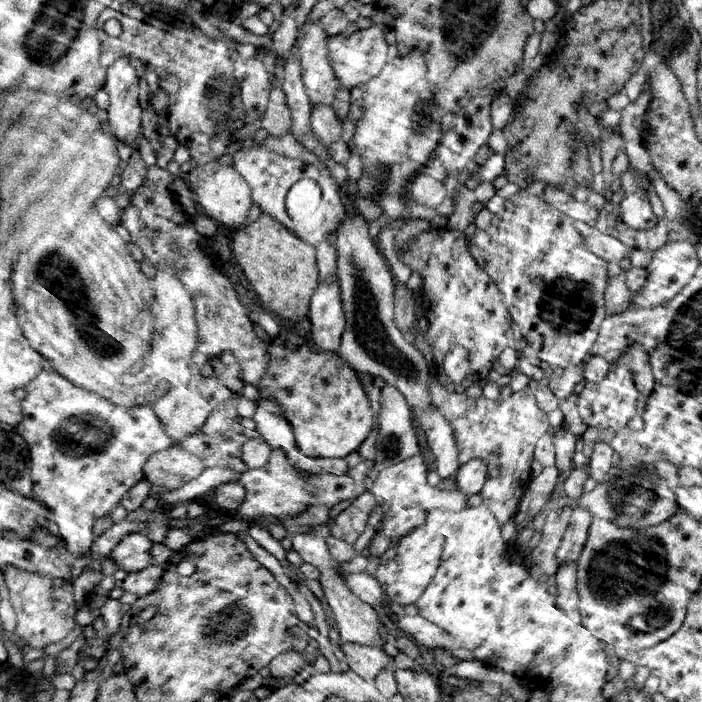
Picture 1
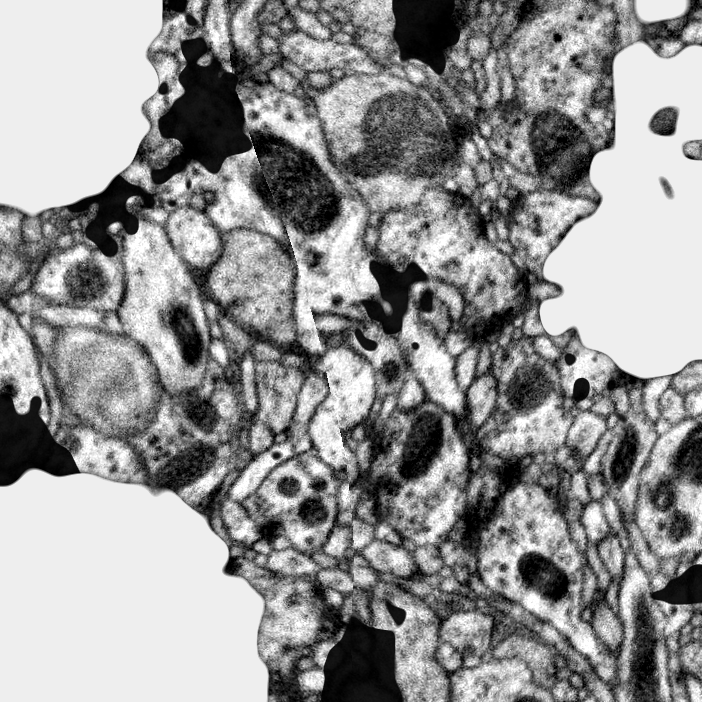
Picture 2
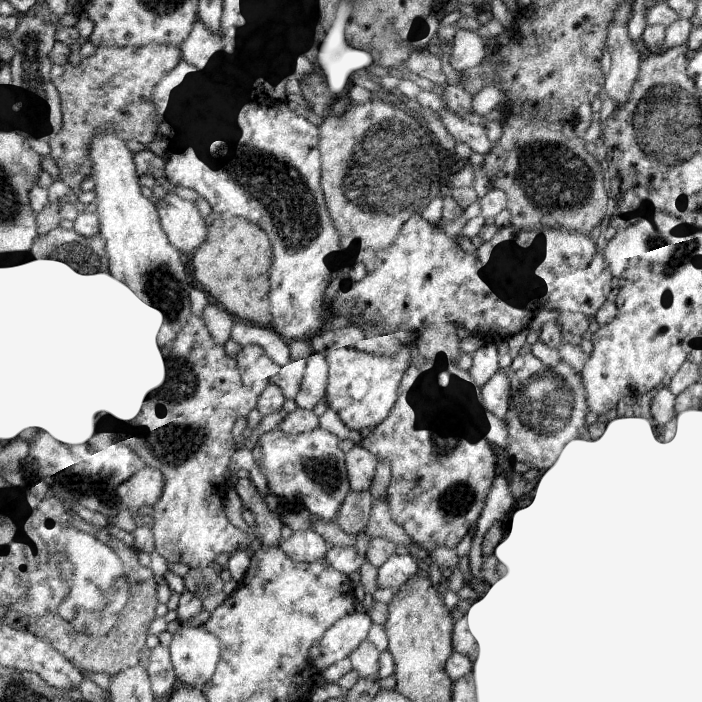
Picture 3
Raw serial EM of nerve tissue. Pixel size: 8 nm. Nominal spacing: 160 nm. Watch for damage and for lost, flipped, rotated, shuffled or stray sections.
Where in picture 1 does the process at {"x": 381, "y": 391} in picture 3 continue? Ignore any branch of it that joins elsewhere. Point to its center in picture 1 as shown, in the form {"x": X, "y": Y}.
{"x": 320, "y": 396}

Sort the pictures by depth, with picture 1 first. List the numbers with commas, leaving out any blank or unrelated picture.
1, 2, 3

